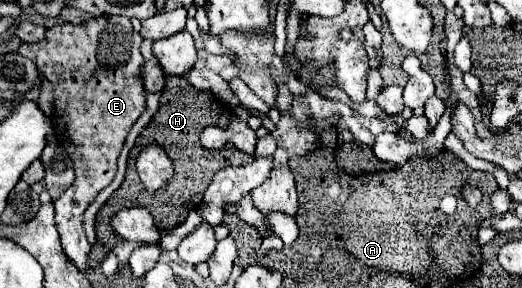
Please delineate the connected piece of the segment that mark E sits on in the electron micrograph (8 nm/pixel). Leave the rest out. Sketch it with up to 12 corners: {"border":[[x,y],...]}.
{"border":[[123,16],[21,44],[51,82],[75,182],[55,200],[89,268],[83,214],[145,110],[141,34]]}

